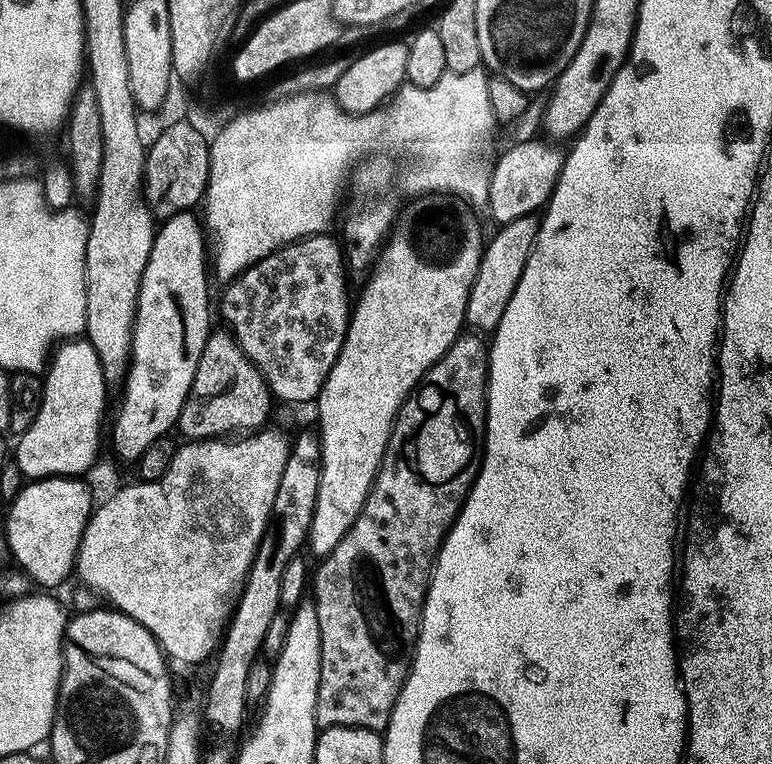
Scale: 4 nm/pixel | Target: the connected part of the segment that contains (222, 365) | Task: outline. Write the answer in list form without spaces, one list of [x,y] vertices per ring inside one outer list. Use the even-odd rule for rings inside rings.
[[[209,331],[208,341],[204,343],[198,358],[198,370],[194,374],[192,388],[180,411],[178,432],[180,428],[184,438],[192,442],[224,438],[241,430],[259,429],[267,425],[264,423],[274,405],[274,397],[268,390],[264,375],[252,365],[231,331],[223,331]]]

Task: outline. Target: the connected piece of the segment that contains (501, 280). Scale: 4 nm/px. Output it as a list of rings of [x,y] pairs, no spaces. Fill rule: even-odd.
[[[528,215],[520,218],[515,218],[514,221],[510,222],[509,224],[501,224],[495,230],[496,233],[491,233],[490,239],[484,245],[484,253],[482,254],[482,258],[480,259],[480,265],[478,266],[478,274],[474,278],[474,286],[470,286],[470,298],[468,299],[468,305],[466,306],[466,314],[464,315],[465,321],[469,325],[473,324],[476,329],[479,330],[481,333],[488,332],[491,333],[495,330],[496,327],[500,324],[500,319],[502,318],[502,314],[506,314],[506,306],[510,306],[510,298],[514,298],[514,290],[518,290],[518,282],[522,278],[522,274],[526,270],[526,262],[530,258],[530,254],[532,253],[532,247],[534,246],[534,242],[538,238],[538,230],[540,229],[540,220],[537,219],[535,215]]]

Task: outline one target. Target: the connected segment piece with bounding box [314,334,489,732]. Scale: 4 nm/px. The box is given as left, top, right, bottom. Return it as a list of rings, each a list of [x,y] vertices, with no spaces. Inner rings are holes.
[[[457,336],[450,350],[446,350],[444,357],[425,374],[428,382],[446,384],[444,388],[450,388],[450,392],[472,390],[472,458],[464,458],[466,444],[462,444],[462,440],[458,440],[458,452],[448,452],[448,456],[456,454],[456,460],[444,462],[444,458],[440,458],[444,452],[430,450],[430,454],[438,454],[438,458],[428,466],[458,466],[456,472],[446,472],[442,478],[438,472],[436,482],[432,482],[420,468],[422,450],[418,440],[434,418],[396,418],[392,437],[384,451],[386,464],[380,464],[380,469],[382,474],[394,472],[394,486],[382,488],[386,488],[386,498],[392,498],[394,506],[404,516],[406,526],[402,528],[404,534],[398,538],[398,546],[386,540],[388,534],[376,536],[376,526],[368,526],[366,534],[345,535],[332,553],[323,557],[321,564],[324,565],[317,572],[315,569],[314,599],[322,638],[316,722],[321,729],[369,728],[371,732],[387,729],[388,717],[408,678],[436,554],[480,473],[488,410],[489,349],[485,341],[483,344],[479,340],[481,337],[476,336]],[[466,384],[472,384],[472,388],[462,388]],[[398,502],[406,504],[406,510],[400,508],[402,504]],[[354,540],[358,542],[358,552],[350,552]]]

